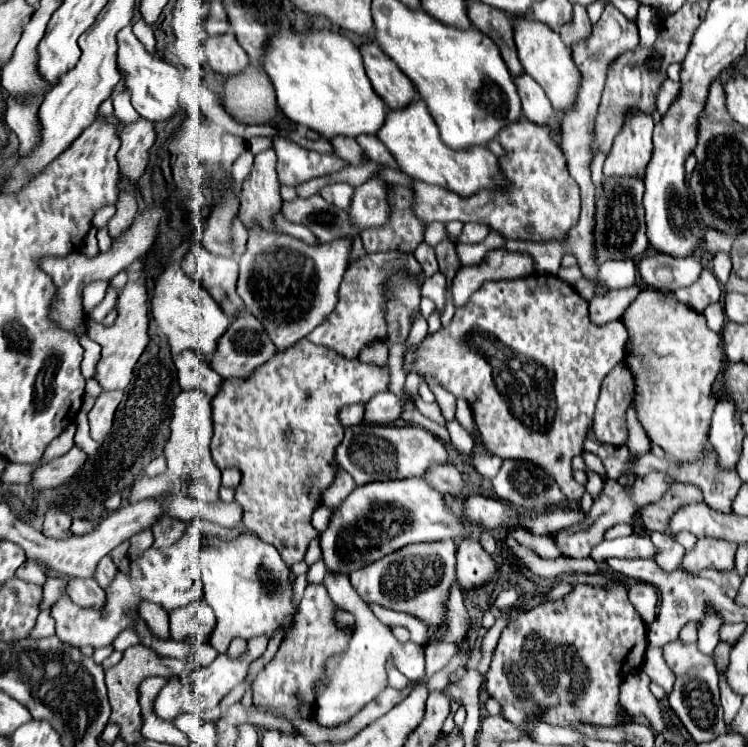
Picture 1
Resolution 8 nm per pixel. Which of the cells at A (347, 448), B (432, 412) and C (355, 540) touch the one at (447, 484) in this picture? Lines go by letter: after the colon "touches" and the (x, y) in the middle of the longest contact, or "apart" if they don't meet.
A: touches (433, 465)
B: apart
C: touches (432, 486)

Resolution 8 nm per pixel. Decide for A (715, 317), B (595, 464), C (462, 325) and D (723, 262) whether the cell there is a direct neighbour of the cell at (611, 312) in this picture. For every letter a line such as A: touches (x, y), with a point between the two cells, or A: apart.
A: apart
B: apart
C: touches (597, 323)
D: apart

